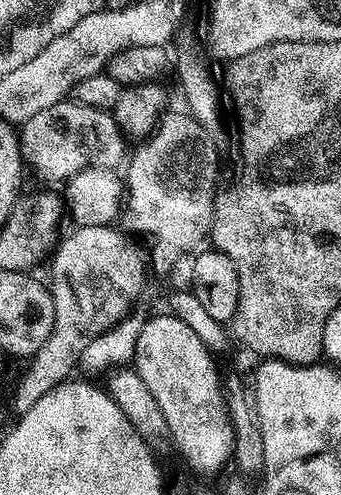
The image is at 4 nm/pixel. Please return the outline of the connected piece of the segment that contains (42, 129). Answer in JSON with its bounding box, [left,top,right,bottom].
[17,98,125,182]

